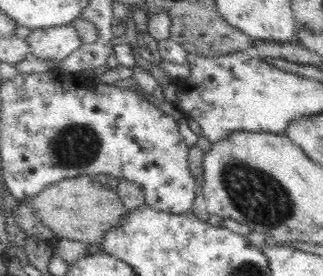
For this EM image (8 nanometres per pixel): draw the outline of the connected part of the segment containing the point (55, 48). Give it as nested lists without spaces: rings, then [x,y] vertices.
[[[73,25],[32,29],[24,40],[30,53],[58,63],[83,44]]]

